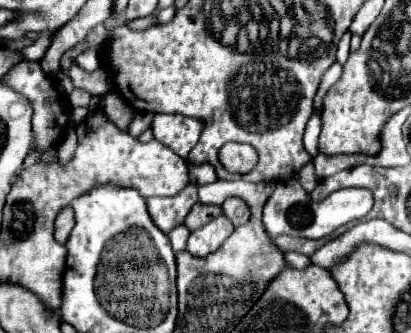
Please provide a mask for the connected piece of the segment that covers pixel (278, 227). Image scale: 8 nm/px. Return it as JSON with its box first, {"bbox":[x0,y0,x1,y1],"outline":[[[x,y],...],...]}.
{"bbox":[262,179,372,241],"outline":[[[290,179],[286,183],[276,185],[274,193],[270,195],[270,199],[264,205],[262,223],[272,241],[278,235],[322,239],[322,237],[330,235],[334,229],[346,225],[348,221],[364,219],[370,209],[372,209],[372,193],[368,193],[368,189],[340,189],[336,193],[328,195],[328,199],[314,203],[314,201],[310,201],[310,197],[302,189],[302,185],[296,179]]]}

